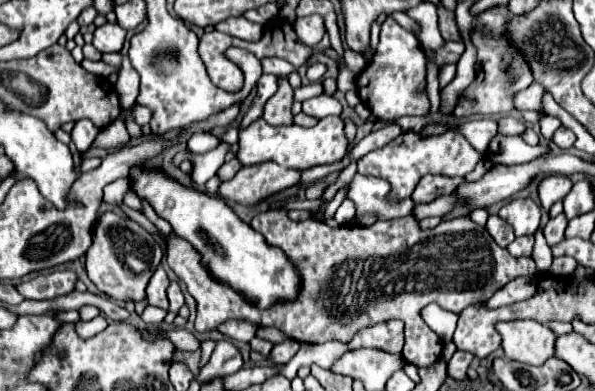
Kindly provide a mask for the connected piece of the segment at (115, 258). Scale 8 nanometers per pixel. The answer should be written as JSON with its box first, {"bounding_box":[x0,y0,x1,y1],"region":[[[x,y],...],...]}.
{"bounding_box":[86,212,164,302],"region":[[[106,212],[94,226],[92,246],[86,252],[86,272],[100,292],[114,300],[142,302],[146,298],[146,284],[164,256],[162,244],[130,218]]]}

